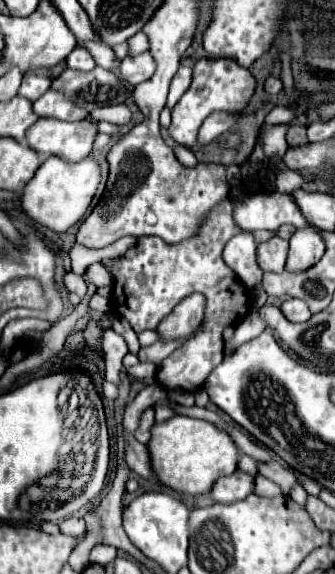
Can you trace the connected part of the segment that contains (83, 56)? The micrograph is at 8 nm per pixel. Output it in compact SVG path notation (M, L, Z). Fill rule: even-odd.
M80 47L74 49L74 51L68 55L66 65L68 65L70 69L76 69L76 71L90 71L90 69L96 67L92 55L90 55L86 49L80 49Z

